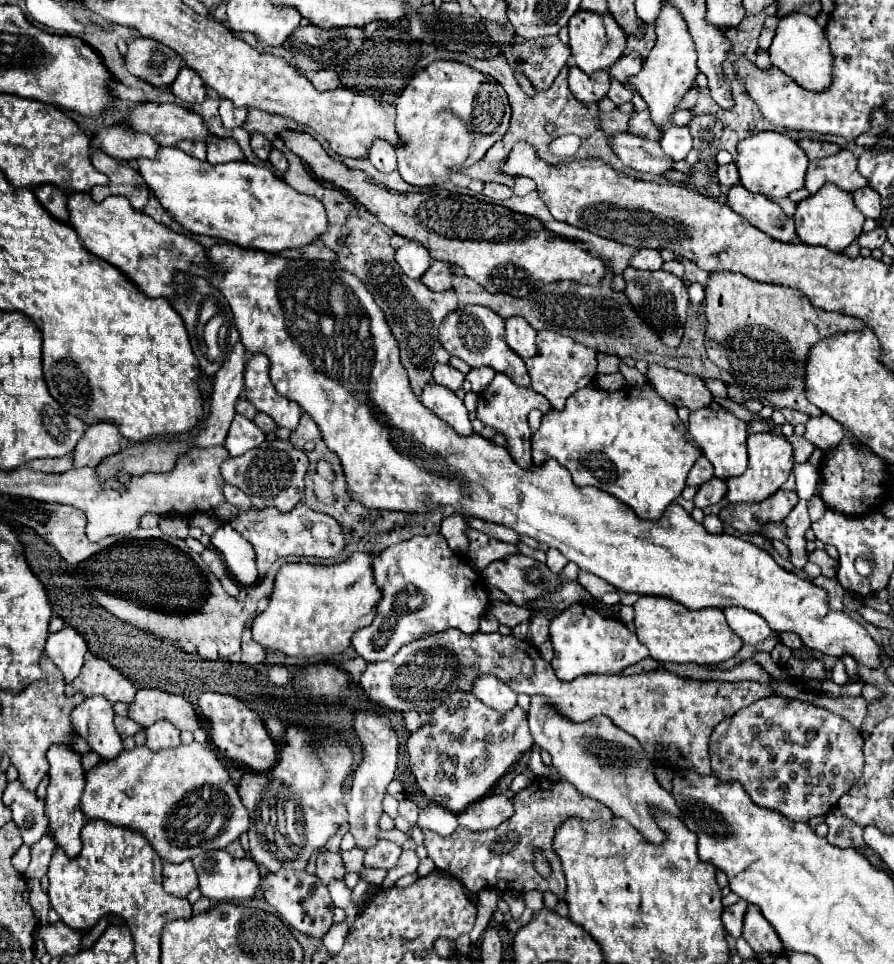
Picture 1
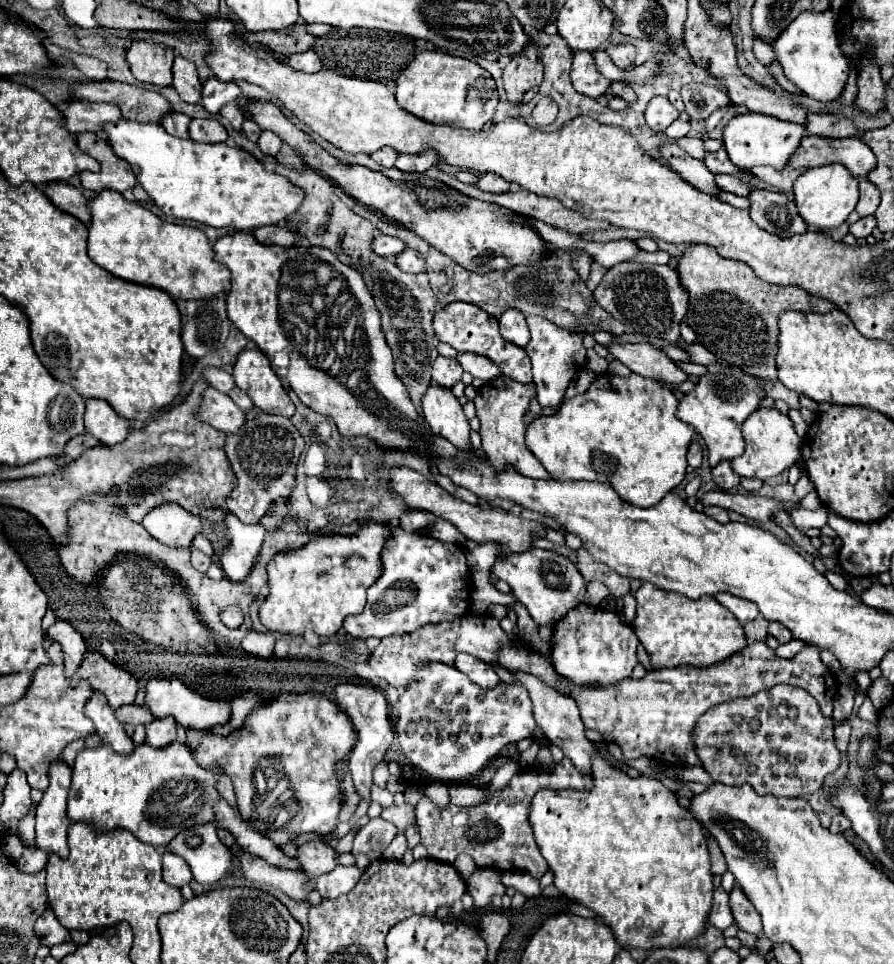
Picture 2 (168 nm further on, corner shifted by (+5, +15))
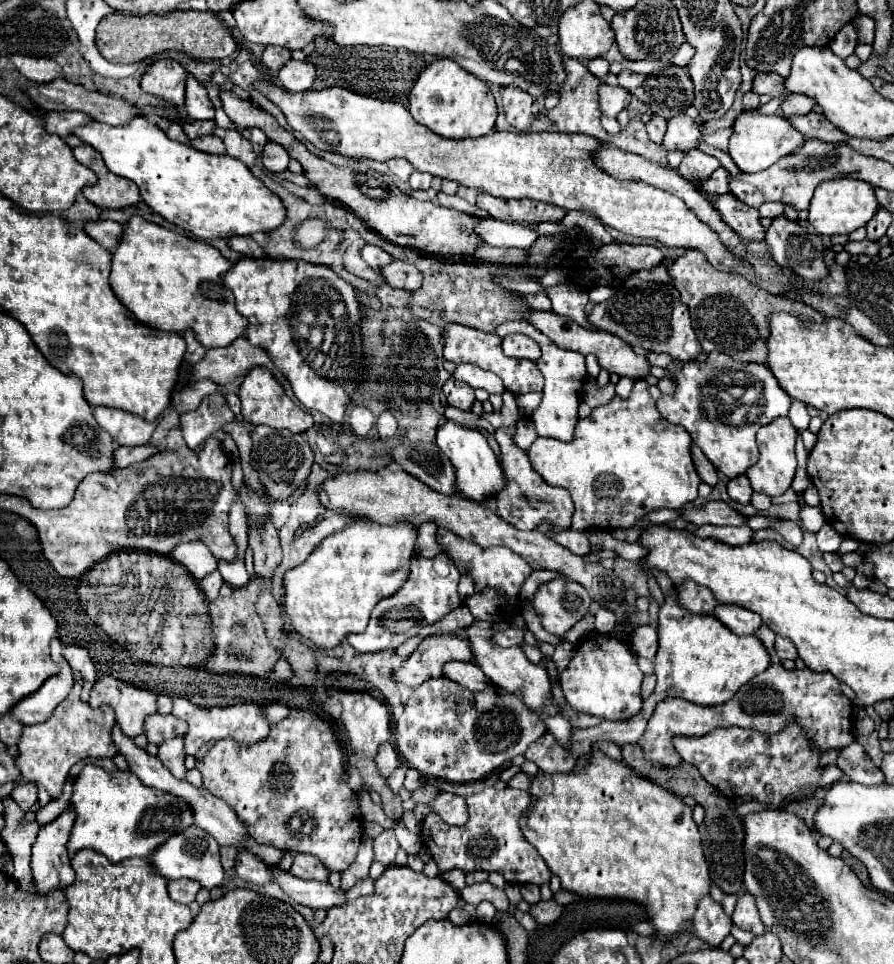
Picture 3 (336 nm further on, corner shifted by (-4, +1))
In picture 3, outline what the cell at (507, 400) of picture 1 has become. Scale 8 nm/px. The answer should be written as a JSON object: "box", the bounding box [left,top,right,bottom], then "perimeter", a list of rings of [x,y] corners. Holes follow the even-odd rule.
{"box":[495,424,573,530],"perimeter":[[[515,424],[501,426],[495,430],[495,440],[501,448],[501,468],[505,472],[505,484],[503,490],[495,496],[499,518],[513,524],[519,530],[535,530],[543,520],[549,520],[553,524],[553,530],[567,530],[571,526],[571,514],[573,514],[573,500],[563,488],[555,488],[547,484],[531,466],[529,456],[525,450],[521,450],[515,444]]]}

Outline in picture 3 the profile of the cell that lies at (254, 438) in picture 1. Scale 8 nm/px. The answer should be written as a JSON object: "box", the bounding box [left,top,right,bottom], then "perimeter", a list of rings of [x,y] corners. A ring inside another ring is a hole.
{"box":[181,394,235,448],"perimeter":[[[211,394],[203,398],[201,406],[195,412],[181,414],[183,438],[189,448],[197,448],[205,438],[223,430],[223,426],[231,424],[235,414],[231,412],[223,394]]]}

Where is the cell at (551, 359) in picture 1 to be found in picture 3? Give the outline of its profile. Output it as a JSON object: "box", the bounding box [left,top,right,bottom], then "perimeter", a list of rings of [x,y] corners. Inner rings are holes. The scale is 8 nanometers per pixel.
{"box":[495,322,587,440],"perimeter":[[[509,322],[499,326],[499,330],[495,332],[497,336],[505,336],[509,332],[523,332],[525,336],[531,336],[539,346],[541,346],[541,358],[537,360],[537,366],[545,378],[545,390],[543,390],[543,400],[539,404],[539,408],[533,412],[531,420],[535,422],[537,434],[539,436],[547,436],[547,438],[559,438],[559,440],[571,440],[573,438],[573,428],[575,422],[579,420],[579,394],[587,382],[587,370],[585,370],[585,356],[583,354],[575,354],[573,350],[563,350],[559,346],[555,346],[547,336],[543,336],[533,324],[525,324],[525,322]]]}

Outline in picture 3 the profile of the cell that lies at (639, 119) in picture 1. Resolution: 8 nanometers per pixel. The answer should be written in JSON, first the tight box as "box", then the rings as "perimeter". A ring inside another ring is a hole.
{"box":[663,112,701,150],"perimeter":[[[681,112],[667,120],[663,148],[665,150],[691,150],[697,146],[699,138],[701,138],[701,132],[697,128],[697,122],[689,118],[685,112]]]}

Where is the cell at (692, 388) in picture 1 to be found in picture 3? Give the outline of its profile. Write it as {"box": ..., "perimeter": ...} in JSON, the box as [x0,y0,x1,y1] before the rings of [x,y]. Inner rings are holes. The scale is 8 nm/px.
{"box":[527,312,651,380],"perimeter":[[[531,312],[527,314],[529,322],[539,328],[545,336],[549,336],[559,348],[565,348],[565,350],[575,350],[575,352],[581,352],[581,354],[595,354],[599,358],[599,364],[609,370],[611,374],[617,374],[617,376],[627,376],[627,378],[633,378],[633,380],[639,380],[639,378],[645,378],[651,374],[651,364],[645,356],[639,356],[633,352],[631,346],[627,346],[627,342],[623,342],[621,338],[609,334],[609,332],[591,332],[591,330],[585,330],[581,328],[577,322],[573,320],[567,320],[565,316],[559,316],[555,312]]]}

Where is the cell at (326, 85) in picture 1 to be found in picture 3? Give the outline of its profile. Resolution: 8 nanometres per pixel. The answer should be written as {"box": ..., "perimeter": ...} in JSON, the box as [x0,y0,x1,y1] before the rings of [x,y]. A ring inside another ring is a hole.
{"box":[277,60,317,92],"perimeter":[[[289,60],[283,70],[277,72],[277,82],[291,92],[303,92],[313,86],[317,78],[317,68],[311,62],[297,62]]]}

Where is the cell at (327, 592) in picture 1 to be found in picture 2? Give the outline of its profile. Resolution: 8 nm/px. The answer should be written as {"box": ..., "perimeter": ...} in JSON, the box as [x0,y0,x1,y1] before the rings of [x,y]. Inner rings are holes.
{"box":[260,522,390,638],"perimeter":[[[368,522],[354,534],[314,538],[298,550],[276,554],[268,564],[270,594],[260,606],[262,624],[284,636],[302,636],[306,630],[322,638],[334,636],[346,616],[364,610],[366,590],[382,572],[380,554],[390,532],[388,524]]]}

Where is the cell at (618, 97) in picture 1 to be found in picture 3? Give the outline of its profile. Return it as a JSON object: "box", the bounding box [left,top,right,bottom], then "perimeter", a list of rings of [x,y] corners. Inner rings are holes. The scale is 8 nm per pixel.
{"box":[647,116,667,142],"perimeter":[[[653,116],[653,118],[647,122],[647,132],[649,132],[649,138],[651,138],[653,142],[661,142],[661,140],[663,140],[665,128],[667,128],[667,122],[665,122],[665,118],[661,118],[661,116]]]}

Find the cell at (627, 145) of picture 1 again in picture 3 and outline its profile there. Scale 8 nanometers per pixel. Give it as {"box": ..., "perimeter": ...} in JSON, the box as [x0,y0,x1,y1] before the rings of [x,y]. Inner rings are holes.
{"box":[699,190,765,240],"perimeter":[[[705,190],[699,192],[713,204],[723,222],[729,224],[739,236],[743,236],[745,240],[763,240],[765,228],[759,224],[757,208],[747,206],[729,192],[727,194],[705,194]]]}

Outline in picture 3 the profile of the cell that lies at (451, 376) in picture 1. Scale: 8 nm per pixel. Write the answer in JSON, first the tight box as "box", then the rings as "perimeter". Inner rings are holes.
{"box":[443,376,475,410],"perimeter":[[[453,376],[443,384],[443,394],[447,402],[459,410],[471,410],[471,404],[475,402],[473,388],[461,380],[455,380]]]}

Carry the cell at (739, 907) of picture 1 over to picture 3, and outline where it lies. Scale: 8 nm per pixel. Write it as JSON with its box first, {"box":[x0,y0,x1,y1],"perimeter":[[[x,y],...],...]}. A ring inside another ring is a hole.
{"box":[691,896,733,948],"perimeter":[[[709,896],[699,902],[691,928],[695,936],[703,938],[707,944],[717,948],[723,942],[723,938],[731,934],[731,928],[733,928],[733,920],[723,912],[719,902],[715,902]]]}

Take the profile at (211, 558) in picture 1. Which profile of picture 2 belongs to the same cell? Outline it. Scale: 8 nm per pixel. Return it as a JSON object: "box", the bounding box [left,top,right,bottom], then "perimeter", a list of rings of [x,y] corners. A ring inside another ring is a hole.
{"box":[190,548,212,572],"perimeter":[[[194,548],[194,550],[192,550],[192,560],[190,560],[190,562],[192,562],[192,566],[194,566],[196,570],[208,572],[208,568],[210,568],[210,564],[212,564],[212,558]]]}

